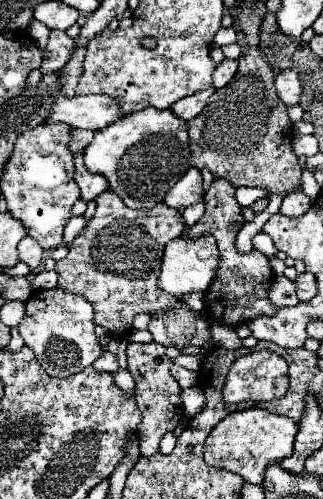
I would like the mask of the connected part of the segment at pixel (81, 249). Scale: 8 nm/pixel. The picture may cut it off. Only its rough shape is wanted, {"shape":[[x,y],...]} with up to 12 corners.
{"shape":[[164,202],[96,214],[56,262],[58,288],[126,336],[138,314],[178,302],[156,284],[184,234]]}

